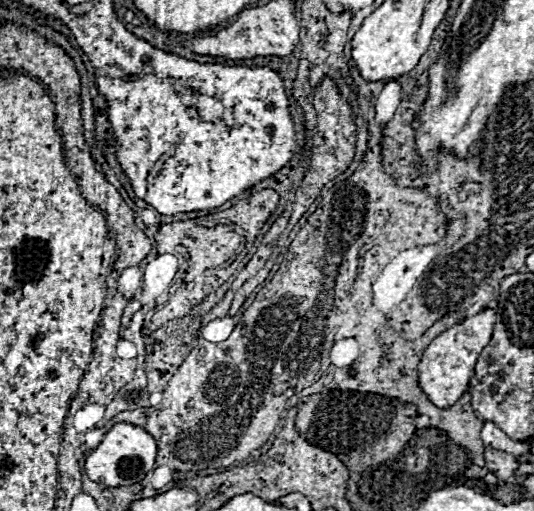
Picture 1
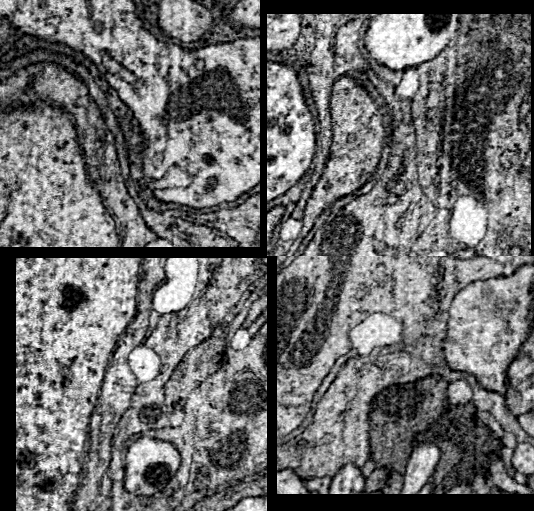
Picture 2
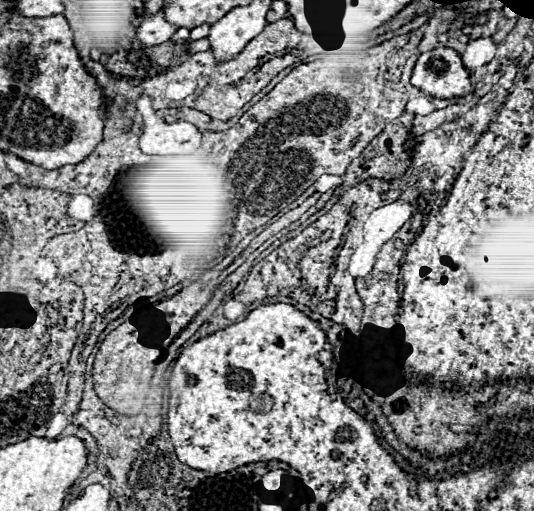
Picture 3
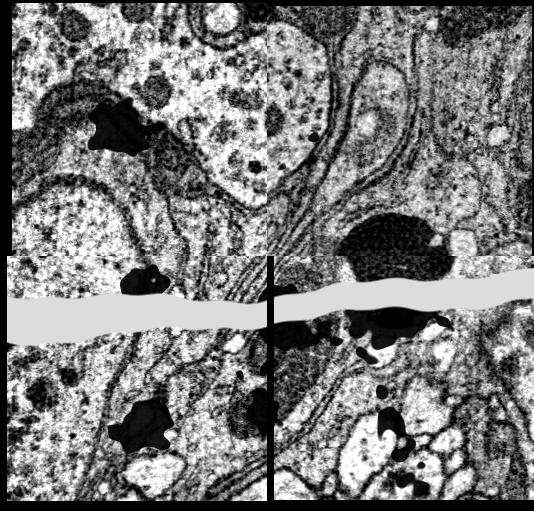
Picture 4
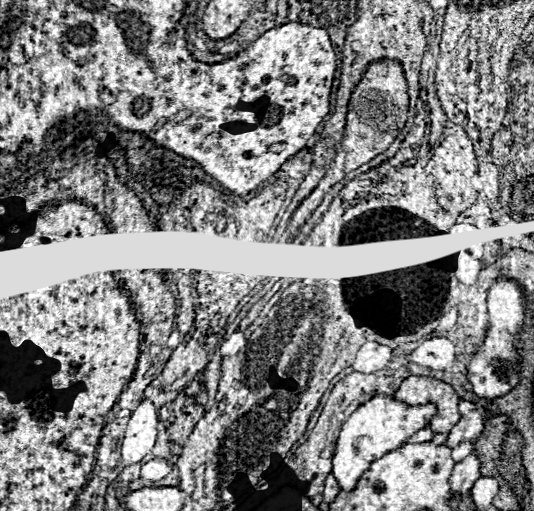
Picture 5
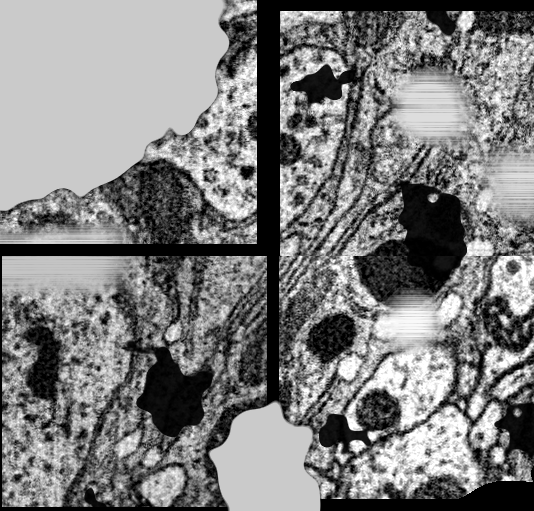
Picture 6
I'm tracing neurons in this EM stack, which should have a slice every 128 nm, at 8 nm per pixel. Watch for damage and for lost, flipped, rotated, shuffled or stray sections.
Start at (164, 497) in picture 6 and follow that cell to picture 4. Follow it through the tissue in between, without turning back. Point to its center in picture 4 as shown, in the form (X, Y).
(154, 475)

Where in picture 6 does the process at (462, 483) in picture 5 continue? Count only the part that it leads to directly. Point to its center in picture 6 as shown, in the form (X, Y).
(484, 436)

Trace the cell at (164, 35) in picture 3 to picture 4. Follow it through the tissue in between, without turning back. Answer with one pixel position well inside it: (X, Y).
(454, 438)

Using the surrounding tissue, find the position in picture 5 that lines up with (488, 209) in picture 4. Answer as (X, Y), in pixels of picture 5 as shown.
(490, 211)

